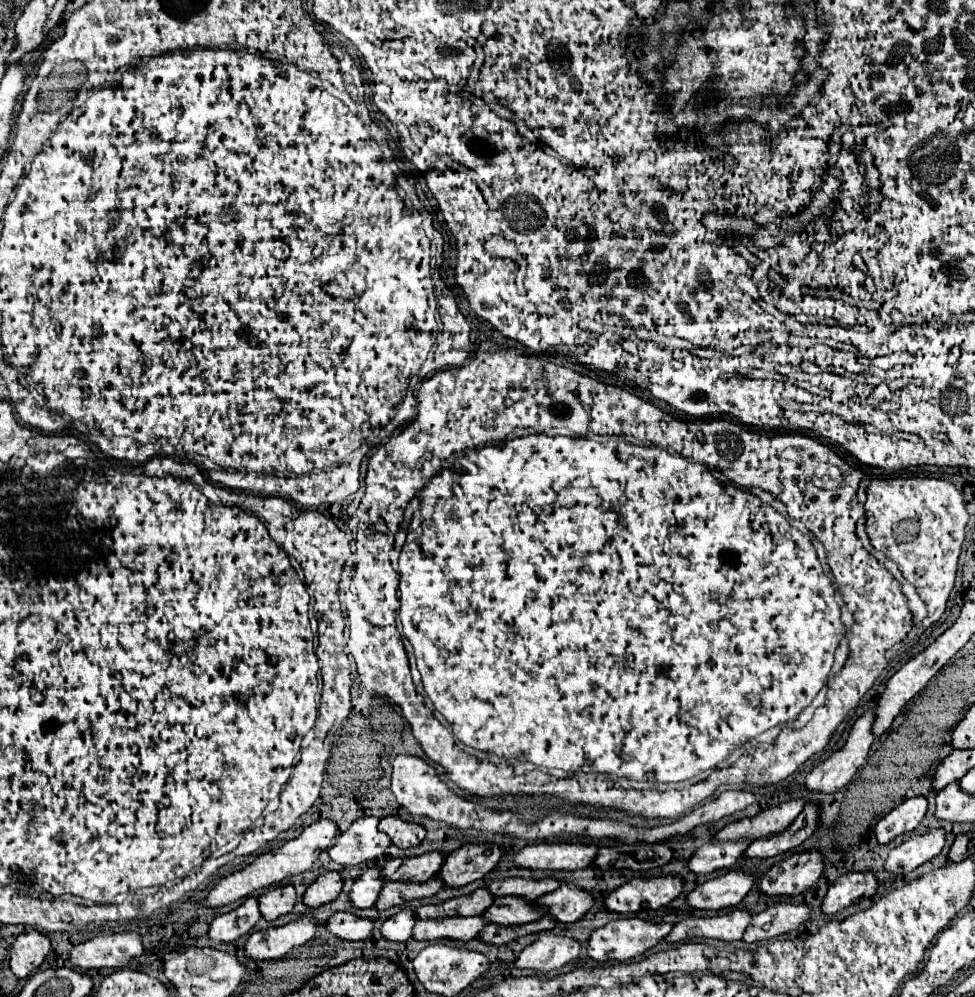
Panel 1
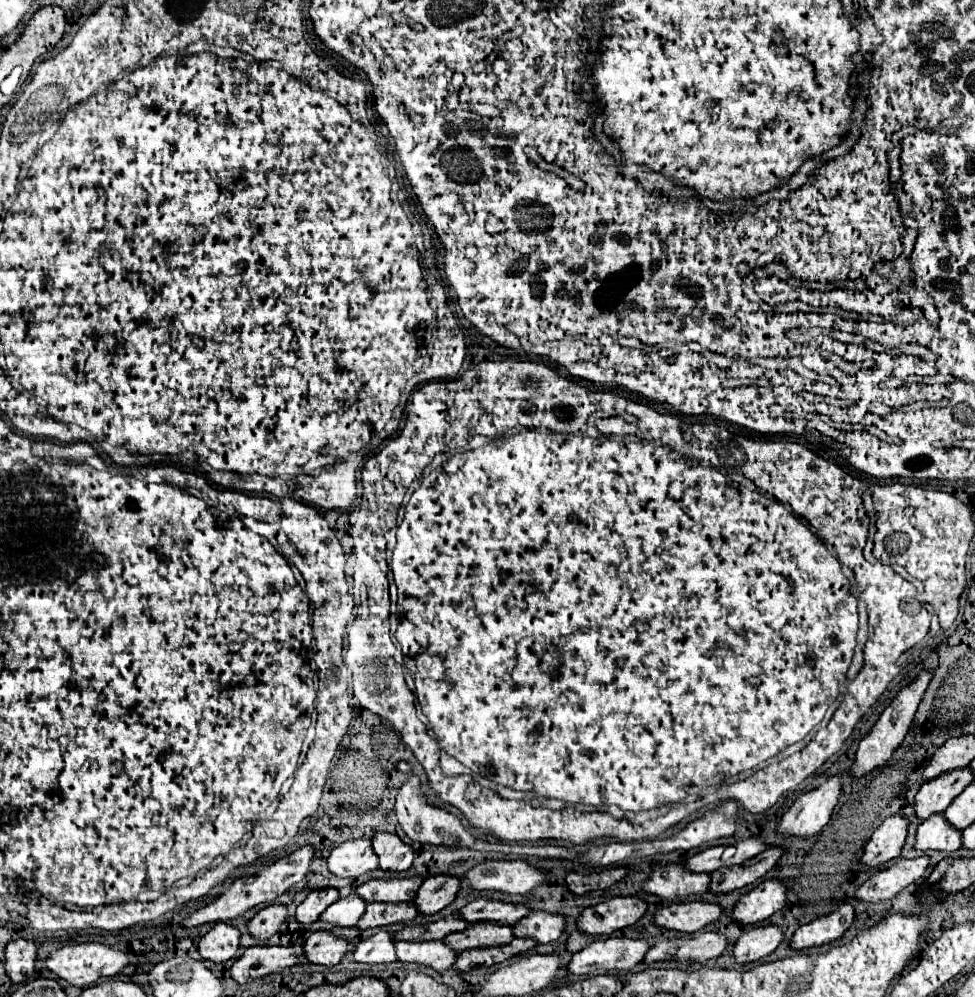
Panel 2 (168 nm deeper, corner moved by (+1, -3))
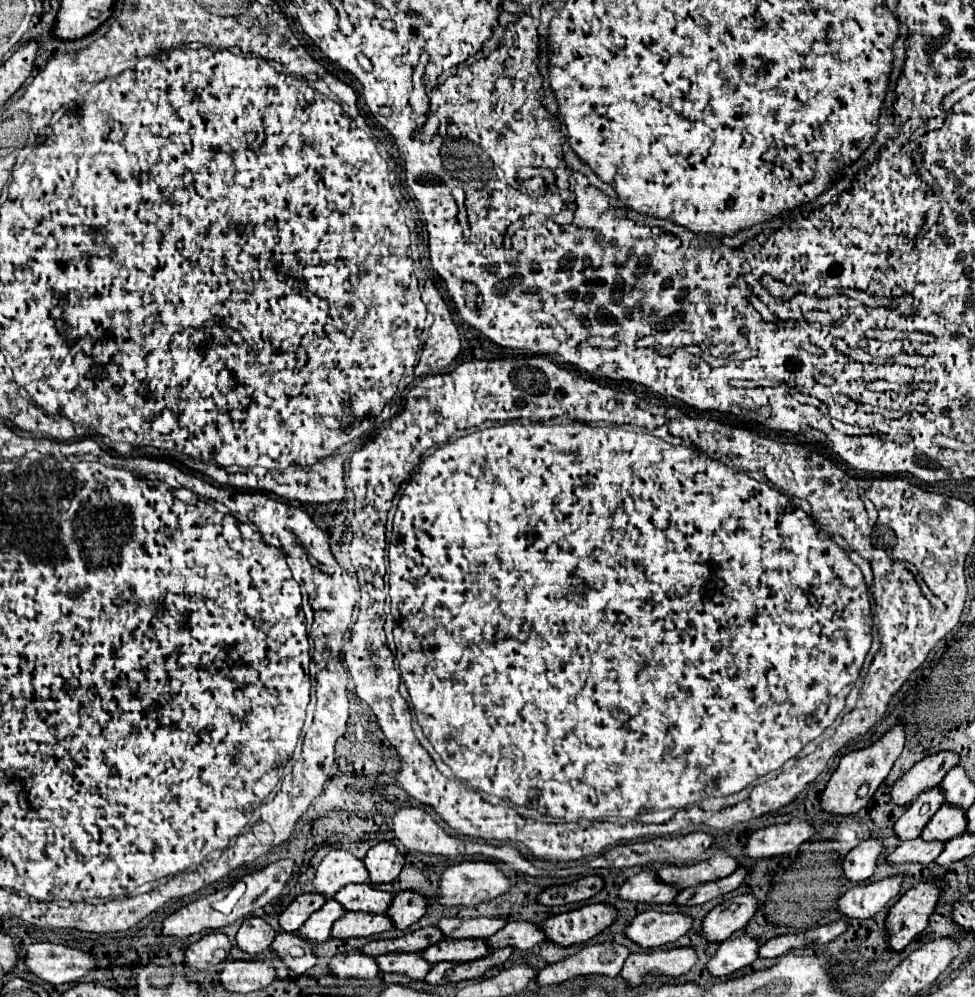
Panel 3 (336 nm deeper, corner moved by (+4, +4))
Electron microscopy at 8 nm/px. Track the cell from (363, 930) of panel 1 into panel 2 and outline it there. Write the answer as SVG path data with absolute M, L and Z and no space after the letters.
M317 930L305 940L305 954L313 964L337 964L349 950L351 942L343 936L335 936L329 930Z

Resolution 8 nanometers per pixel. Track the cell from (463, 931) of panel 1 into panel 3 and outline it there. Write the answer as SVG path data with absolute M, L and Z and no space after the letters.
M388 953L376 957L380 973L402 973L410 981L422 981L430 971L430 965L420 957L420 953Z

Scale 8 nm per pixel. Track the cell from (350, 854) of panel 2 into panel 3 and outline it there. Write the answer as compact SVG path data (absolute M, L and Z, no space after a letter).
M334 849L322 859L312 885L314 885L314 893L320 893L328 901L344 885L366 883L366 879L368 879L368 871L364 869L364 863L360 859L356 859L350 851Z

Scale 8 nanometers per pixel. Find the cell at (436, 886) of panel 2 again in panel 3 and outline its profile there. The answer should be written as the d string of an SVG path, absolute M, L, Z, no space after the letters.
M400 891L394 895L386 915L392 919L392 925L400 931L414 925L426 913L426 899L414 891Z

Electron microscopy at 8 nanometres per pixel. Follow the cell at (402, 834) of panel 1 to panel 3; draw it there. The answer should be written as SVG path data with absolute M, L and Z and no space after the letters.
M386 841L372 847L364 859L364 867L368 869L368 877L372 885L394 881L402 865L404 865L404 855L392 843Z

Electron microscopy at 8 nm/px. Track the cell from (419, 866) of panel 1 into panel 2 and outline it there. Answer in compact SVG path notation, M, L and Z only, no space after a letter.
M409 876L409 878L371 878L369 882L355 888L359 896L367 902L411 902L415 900L415 892L423 876Z

